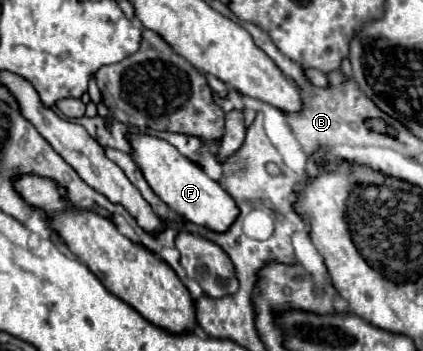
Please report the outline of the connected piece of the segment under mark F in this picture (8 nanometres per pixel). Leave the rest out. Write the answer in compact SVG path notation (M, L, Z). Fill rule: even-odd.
M139 132L129 136L129 144L133 150L131 156L143 172L147 184L175 214L215 232L225 232L235 222L239 214L235 200L215 180L211 180L195 162L179 154L179 150L171 146L167 140Z

